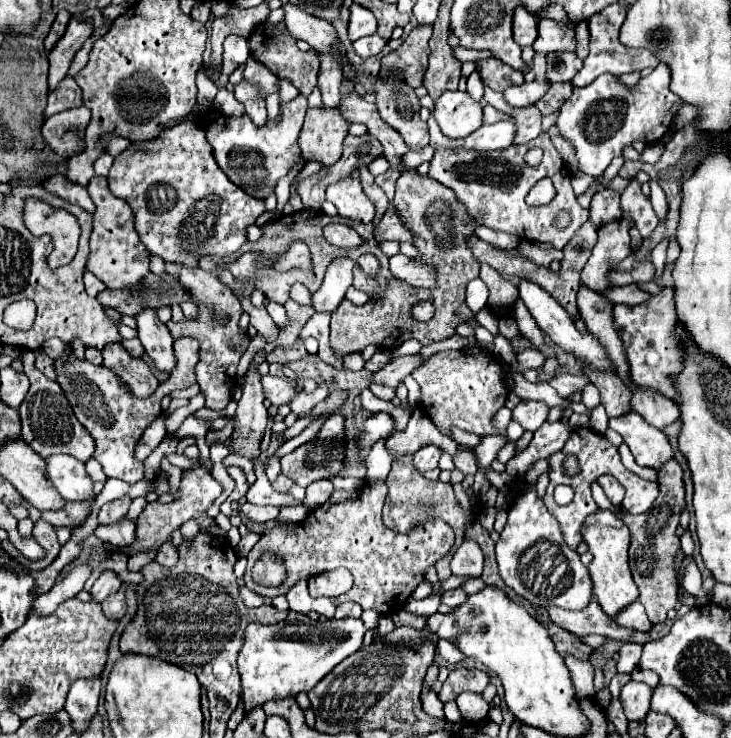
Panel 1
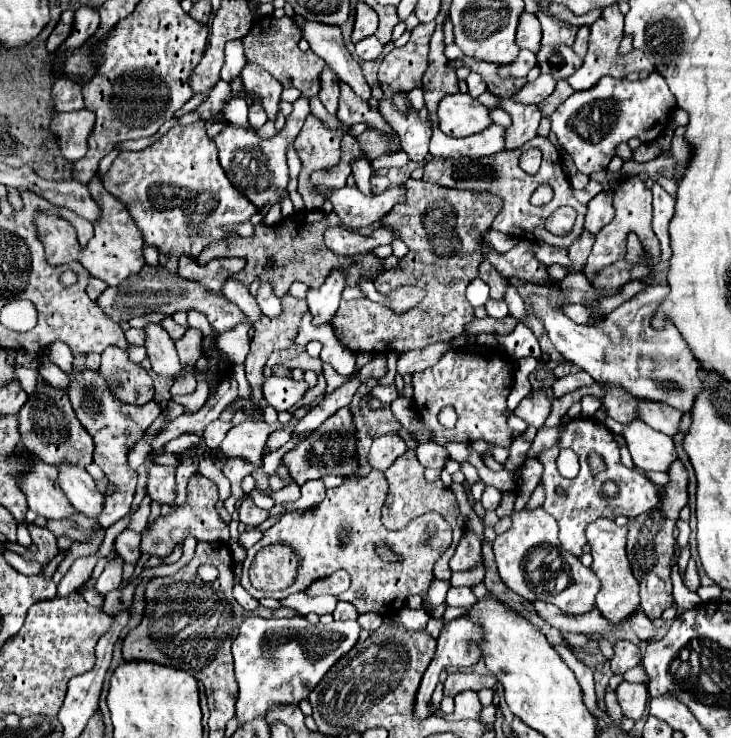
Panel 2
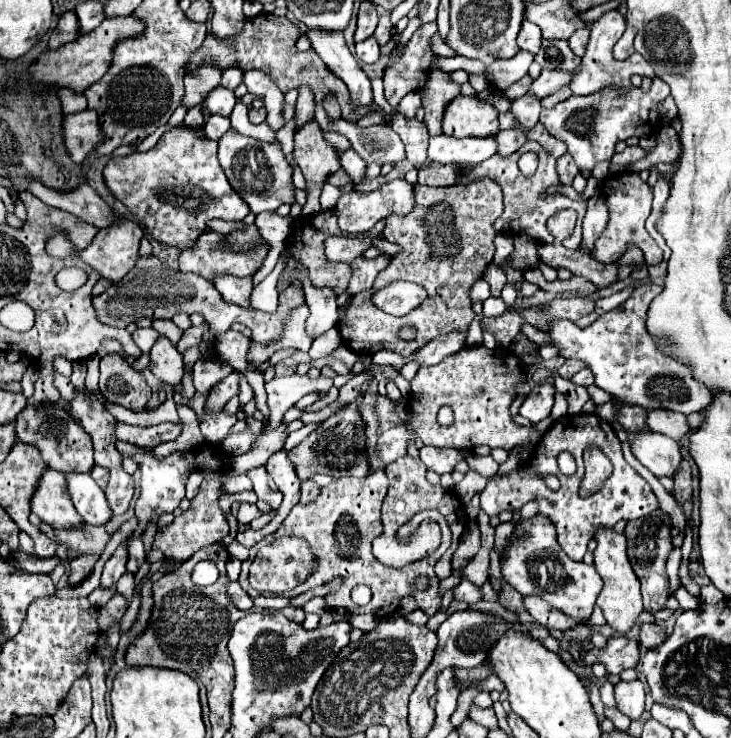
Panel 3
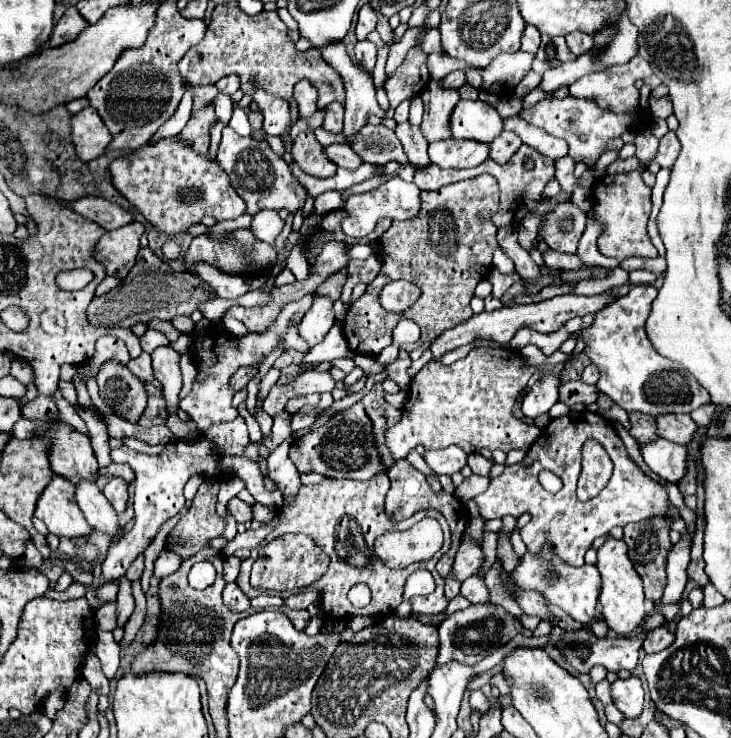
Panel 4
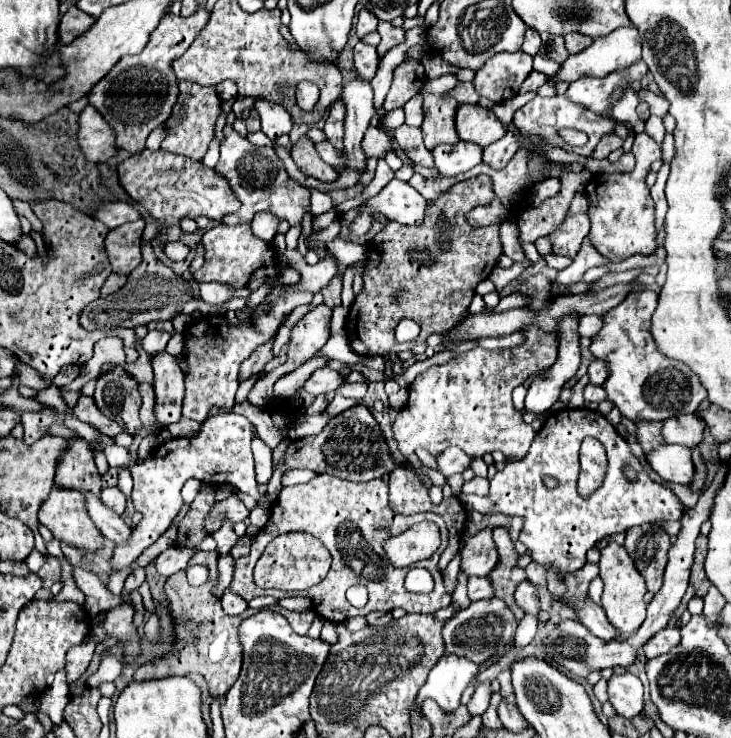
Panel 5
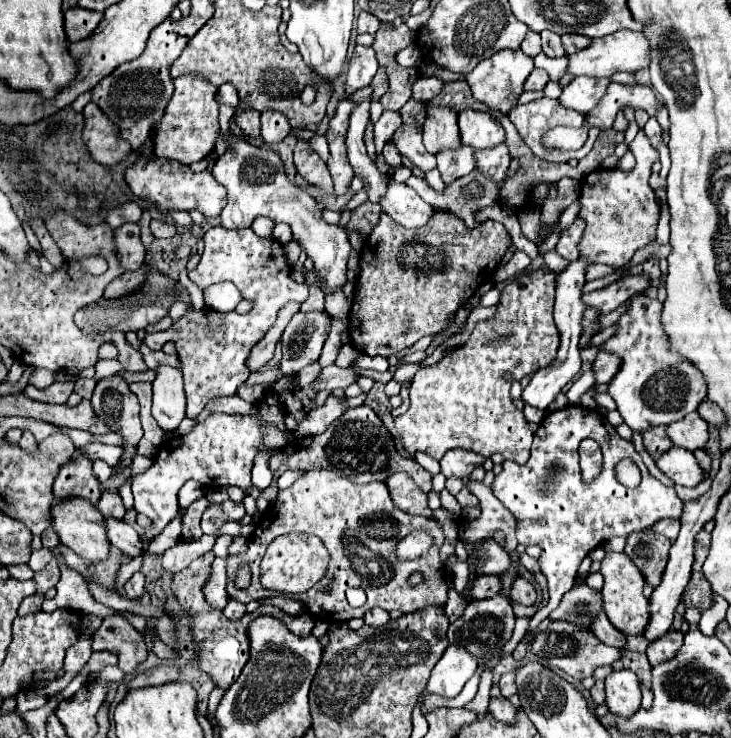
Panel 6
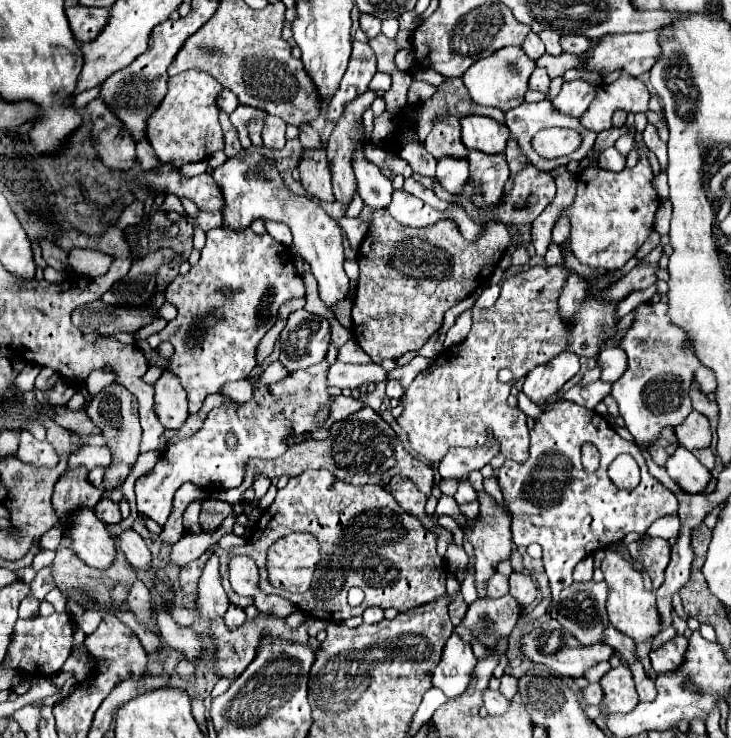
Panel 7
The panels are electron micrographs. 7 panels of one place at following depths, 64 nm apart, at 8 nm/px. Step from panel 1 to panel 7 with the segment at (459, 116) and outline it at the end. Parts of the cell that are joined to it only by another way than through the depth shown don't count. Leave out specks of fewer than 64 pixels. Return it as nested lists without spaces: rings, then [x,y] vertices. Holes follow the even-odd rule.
[[[466,116],[460,118],[462,142],[468,150],[480,150],[486,154],[504,152],[508,128],[488,116]]]

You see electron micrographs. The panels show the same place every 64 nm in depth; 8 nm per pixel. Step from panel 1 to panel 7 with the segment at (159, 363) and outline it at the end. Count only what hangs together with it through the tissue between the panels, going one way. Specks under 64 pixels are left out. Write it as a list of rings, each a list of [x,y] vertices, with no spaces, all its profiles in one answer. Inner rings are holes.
[[[168,368],[154,384],[154,412],[164,428],[180,428],[188,418],[188,402],[182,384]]]

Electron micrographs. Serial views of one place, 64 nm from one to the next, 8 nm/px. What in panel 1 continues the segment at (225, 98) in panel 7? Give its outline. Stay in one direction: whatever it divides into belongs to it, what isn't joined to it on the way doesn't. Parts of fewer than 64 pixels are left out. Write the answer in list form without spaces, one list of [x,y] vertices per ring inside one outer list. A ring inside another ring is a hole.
[[[228,34],[226,40],[224,40],[222,72],[224,72],[224,74],[232,74],[234,68],[238,68],[240,64],[244,64],[248,56],[250,56],[248,40],[246,40],[244,36],[238,36],[238,34]],[[246,52],[248,52],[248,54],[246,54]]]

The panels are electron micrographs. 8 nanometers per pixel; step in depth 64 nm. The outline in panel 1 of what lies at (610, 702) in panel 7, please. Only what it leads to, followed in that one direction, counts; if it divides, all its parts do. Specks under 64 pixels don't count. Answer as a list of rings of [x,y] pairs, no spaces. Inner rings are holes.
[[[628,682],[620,692],[620,702],[624,706],[628,720],[644,720],[650,712],[652,688],[644,682]]]

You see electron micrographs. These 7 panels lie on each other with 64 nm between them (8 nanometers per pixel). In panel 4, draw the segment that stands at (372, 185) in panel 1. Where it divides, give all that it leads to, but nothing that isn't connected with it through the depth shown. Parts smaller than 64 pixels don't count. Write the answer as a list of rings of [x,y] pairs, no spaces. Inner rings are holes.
[[[332,144],[326,148],[326,154],[334,164],[346,170],[356,170],[362,164],[360,156],[350,148],[350,144]]]

